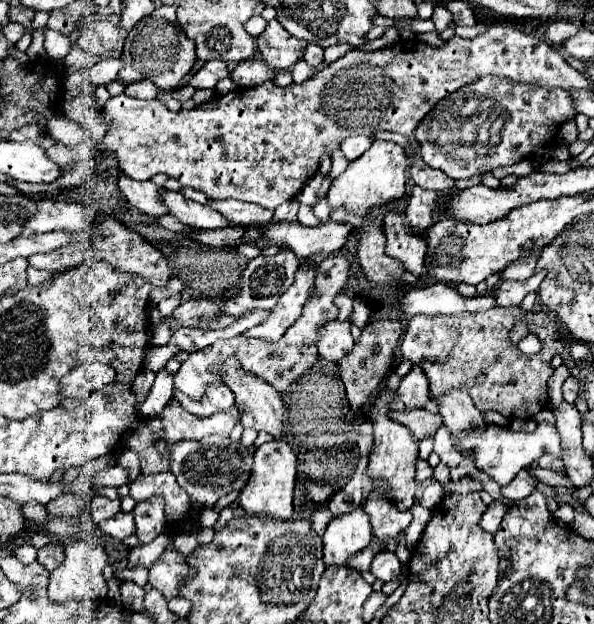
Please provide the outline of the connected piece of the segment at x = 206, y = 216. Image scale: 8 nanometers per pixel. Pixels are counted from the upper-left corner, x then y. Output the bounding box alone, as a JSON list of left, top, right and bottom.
[159,188,233,228]

